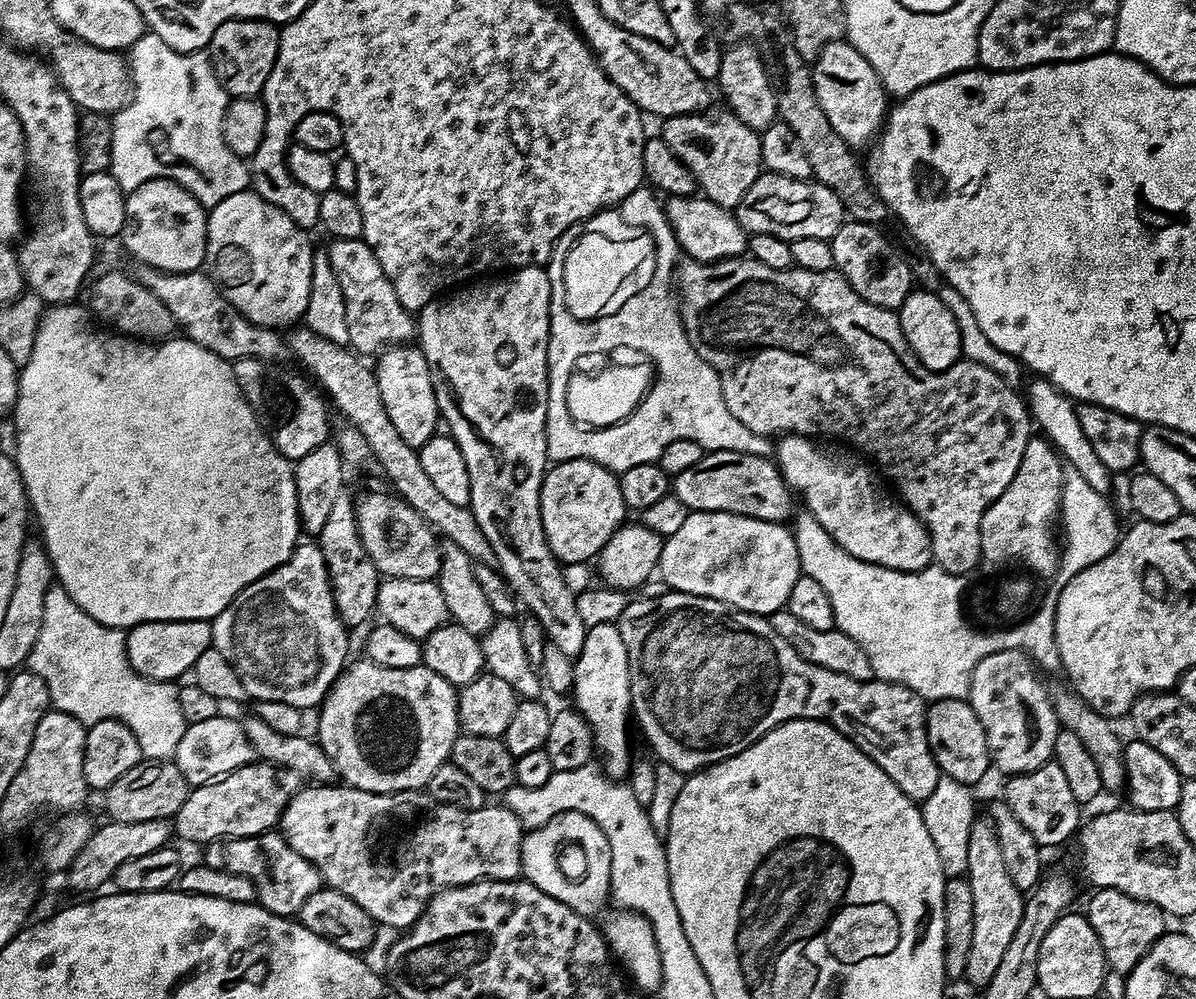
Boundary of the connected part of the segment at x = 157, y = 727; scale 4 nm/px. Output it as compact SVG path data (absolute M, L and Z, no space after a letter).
M58 582L46 590L42 630L38 630L38 642L34 642L26 664L46 682L55 711L70 714L85 726L103 720L122 722L138 738L145 761L173 759L186 727L182 706L178 706L179 687L140 676L128 661L125 633L90 618Z

